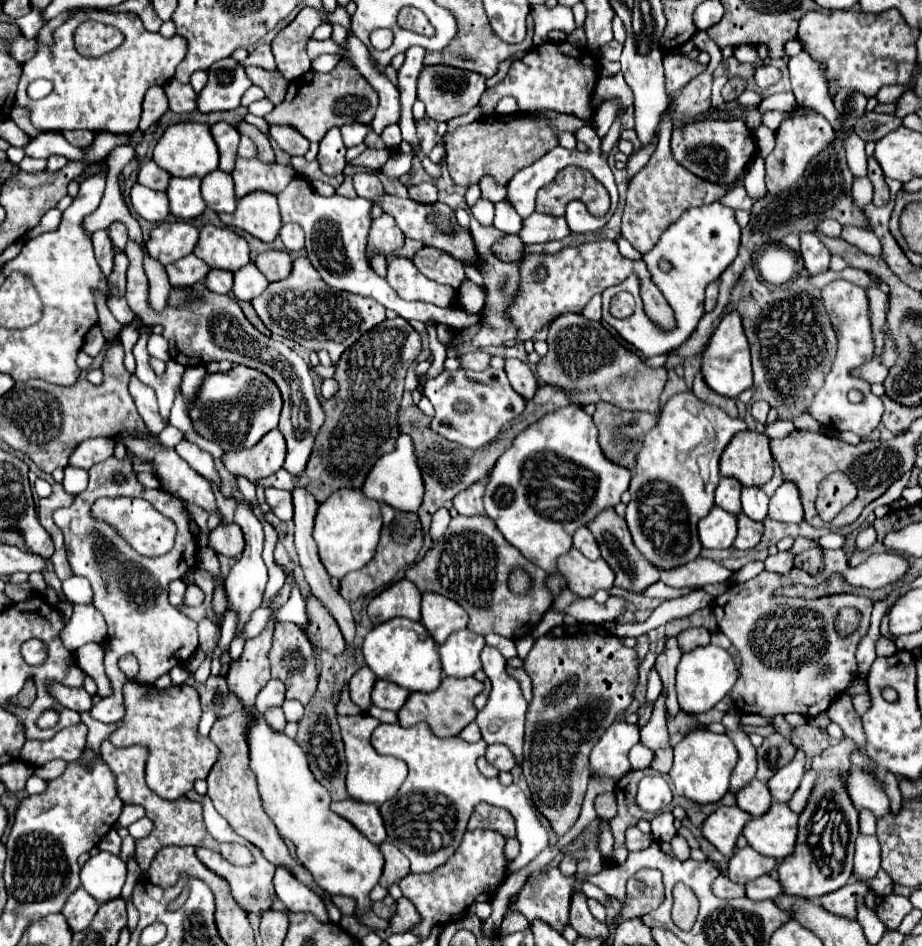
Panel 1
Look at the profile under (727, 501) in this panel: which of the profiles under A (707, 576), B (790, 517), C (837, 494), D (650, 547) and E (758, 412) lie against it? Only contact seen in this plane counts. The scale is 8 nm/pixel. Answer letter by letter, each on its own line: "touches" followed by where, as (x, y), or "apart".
A: apart
B: apart
C: apart
D: touches (715, 491)
E: apart

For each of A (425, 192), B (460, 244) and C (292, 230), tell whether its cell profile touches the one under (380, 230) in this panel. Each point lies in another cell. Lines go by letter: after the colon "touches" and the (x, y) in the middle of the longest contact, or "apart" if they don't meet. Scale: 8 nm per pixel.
A: apart
B: touches (396, 224)
C: apart

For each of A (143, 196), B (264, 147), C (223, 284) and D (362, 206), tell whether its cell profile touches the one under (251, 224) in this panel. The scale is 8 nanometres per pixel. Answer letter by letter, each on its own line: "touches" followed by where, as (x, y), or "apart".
A: apart
B: apart
C: apart
D: touches (278, 208)

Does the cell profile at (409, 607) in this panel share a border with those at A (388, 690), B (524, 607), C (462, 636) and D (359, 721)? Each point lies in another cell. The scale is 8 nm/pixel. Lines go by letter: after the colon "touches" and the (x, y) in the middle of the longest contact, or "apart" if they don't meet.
A: apart
B: touches (414, 584)
C: apart
D: apart

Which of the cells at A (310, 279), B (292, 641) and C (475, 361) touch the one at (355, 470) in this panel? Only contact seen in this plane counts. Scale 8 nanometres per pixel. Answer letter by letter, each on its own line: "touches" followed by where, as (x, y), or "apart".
A: touches (359, 337)
B: apart
C: apart

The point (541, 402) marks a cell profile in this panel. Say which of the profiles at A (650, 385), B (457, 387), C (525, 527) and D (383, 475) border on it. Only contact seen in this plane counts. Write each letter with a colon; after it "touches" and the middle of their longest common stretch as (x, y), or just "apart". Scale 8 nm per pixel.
A: touches (559, 388)
B: touches (475, 447)
C: touches (521, 431)
D: touches (418, 468)

